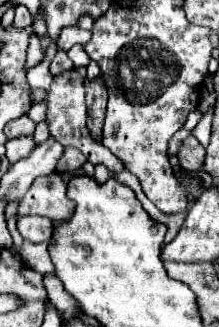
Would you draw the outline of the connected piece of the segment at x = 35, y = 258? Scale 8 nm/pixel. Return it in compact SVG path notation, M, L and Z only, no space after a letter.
M25 241L23 249L21 249L21 259L27 265L31 265L31 269L37 269L41 275L53 273L53 263L49 259L47 247L49 247L49 243L29 243L29 241Z

